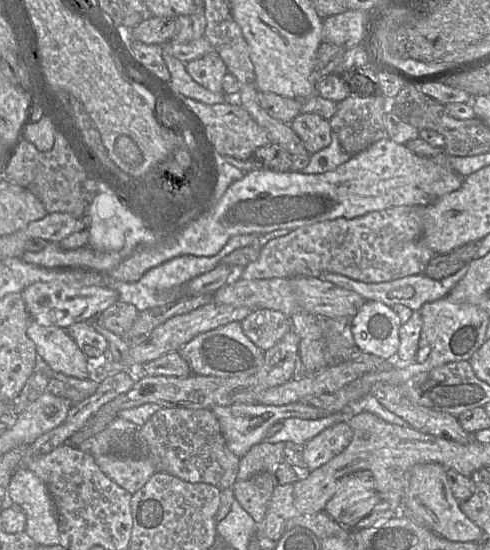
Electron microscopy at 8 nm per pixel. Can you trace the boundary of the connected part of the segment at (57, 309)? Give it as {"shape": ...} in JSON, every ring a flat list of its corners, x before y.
{"shape":[[60,269,57,277,48,282,35,282,21,293,32,320,41,326,56,326,67,329,74,323,93,320,98,314,118,301,115,290,102,286,87,286,81,283,81,272,91,269]]}

